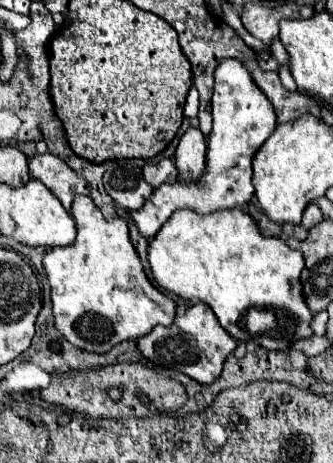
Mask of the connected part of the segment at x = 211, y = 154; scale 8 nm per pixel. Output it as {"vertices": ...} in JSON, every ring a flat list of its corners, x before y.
{"vertices":[[222,59,214,71,214,93,212,93,212,133,208,137,208,155,206,155,206,175,204,179,184,185,176,181,174,185,162,185,154,189,150,203,154,207,156,223,136,221,138,211,130,213,138,231,144,237,152,237,174,211,178,209,194,209,196,213,208,213,218,209,232,209,246,205,252,199,252,159,262,147,262,143,272,135,276,129,276,115,274,107,270,105,268,97,258,89,252,81,250,71,238,59]]}

